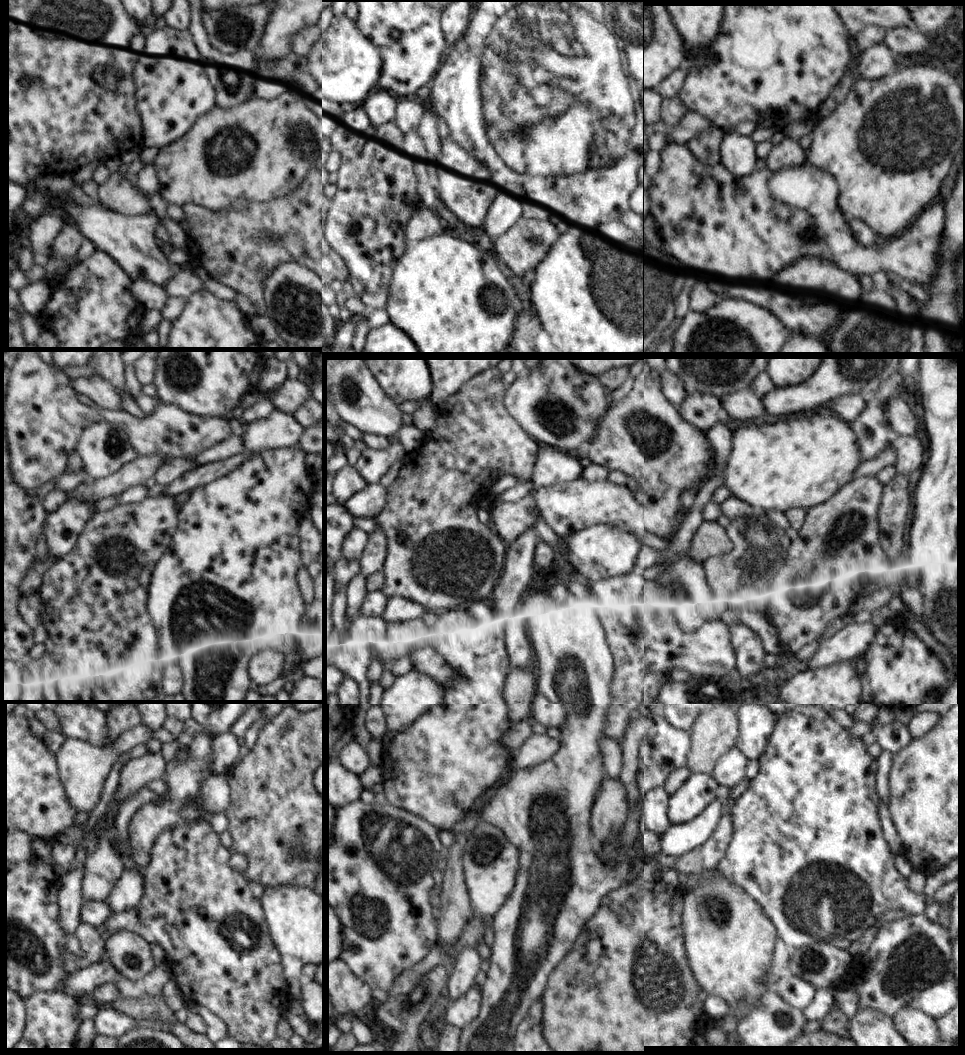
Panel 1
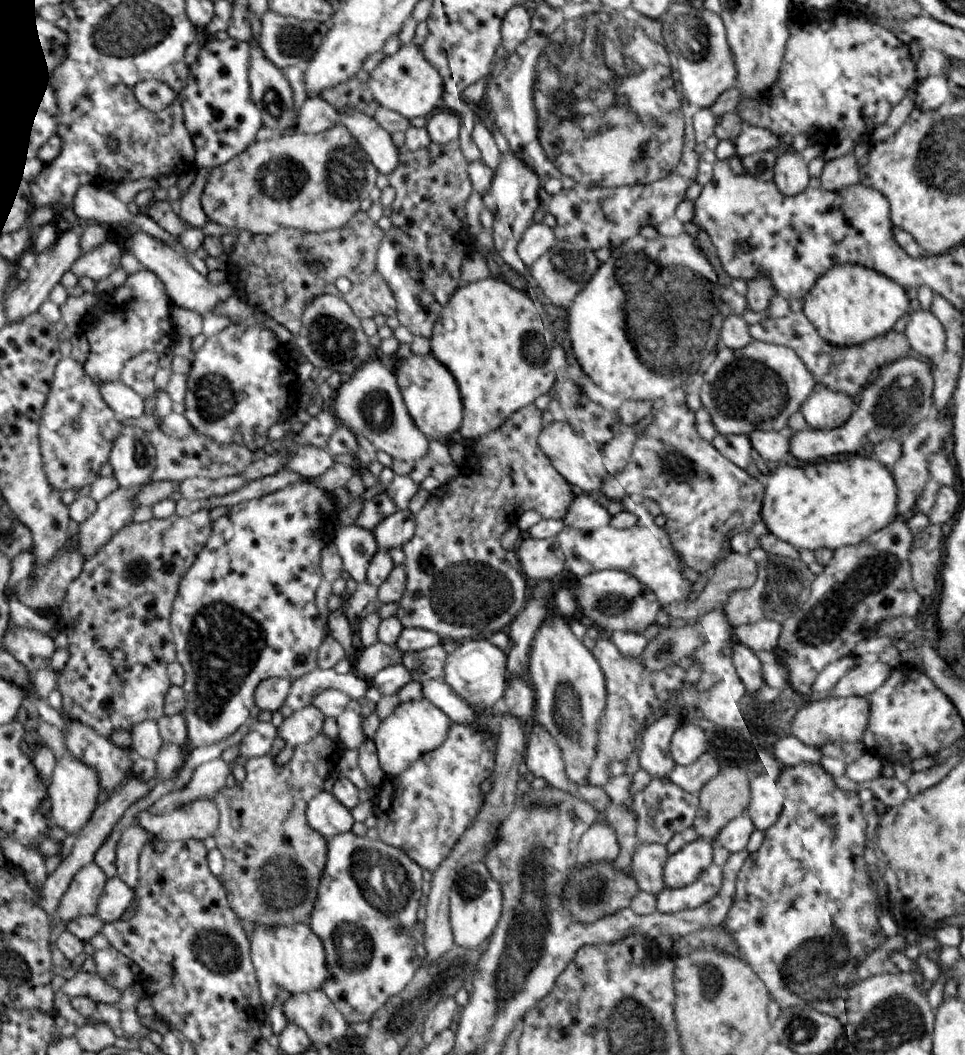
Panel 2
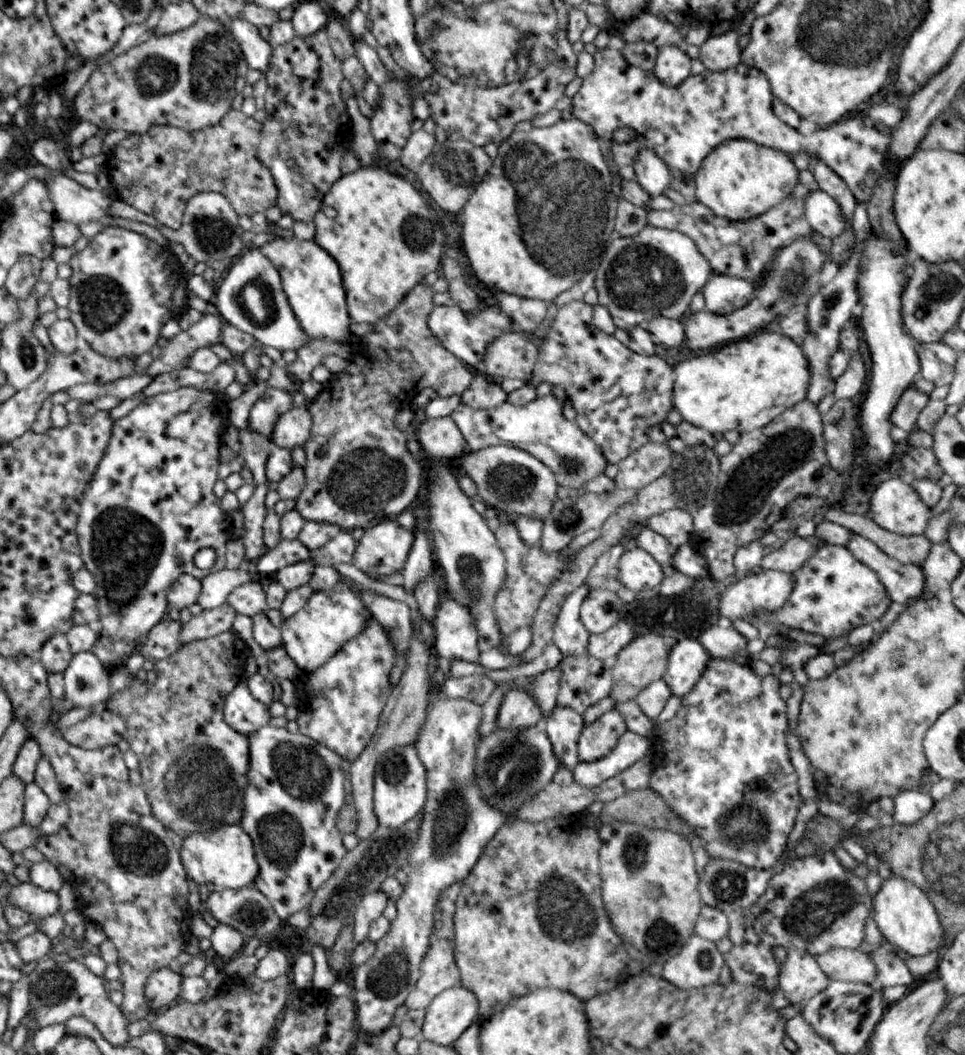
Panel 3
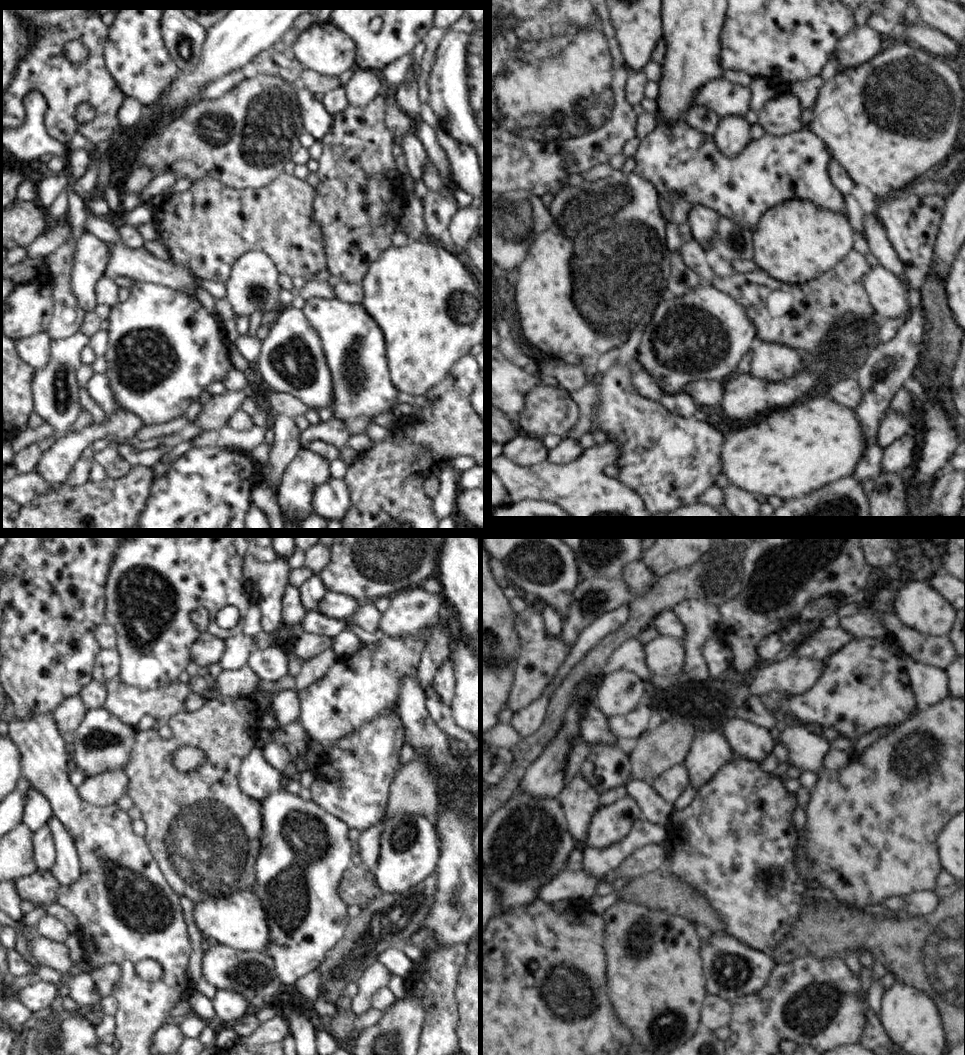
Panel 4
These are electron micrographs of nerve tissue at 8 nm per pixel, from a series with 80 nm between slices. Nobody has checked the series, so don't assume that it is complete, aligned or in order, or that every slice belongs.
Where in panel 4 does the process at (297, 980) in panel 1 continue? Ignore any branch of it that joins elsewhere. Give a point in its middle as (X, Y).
(240, 921)

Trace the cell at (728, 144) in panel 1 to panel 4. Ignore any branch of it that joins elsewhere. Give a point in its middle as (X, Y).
(733, 135)

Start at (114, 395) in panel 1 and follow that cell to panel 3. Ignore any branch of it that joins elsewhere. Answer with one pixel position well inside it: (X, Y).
(0, 303)

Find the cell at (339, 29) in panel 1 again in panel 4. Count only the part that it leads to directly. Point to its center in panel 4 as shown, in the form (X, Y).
(324, 48)

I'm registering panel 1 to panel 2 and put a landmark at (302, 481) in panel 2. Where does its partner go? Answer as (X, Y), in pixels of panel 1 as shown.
(274, 454)

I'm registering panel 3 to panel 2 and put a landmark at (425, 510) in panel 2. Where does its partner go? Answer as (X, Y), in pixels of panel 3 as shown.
(318, 398)

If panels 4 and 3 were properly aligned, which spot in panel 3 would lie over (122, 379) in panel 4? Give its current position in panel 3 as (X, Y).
(84, 326)

